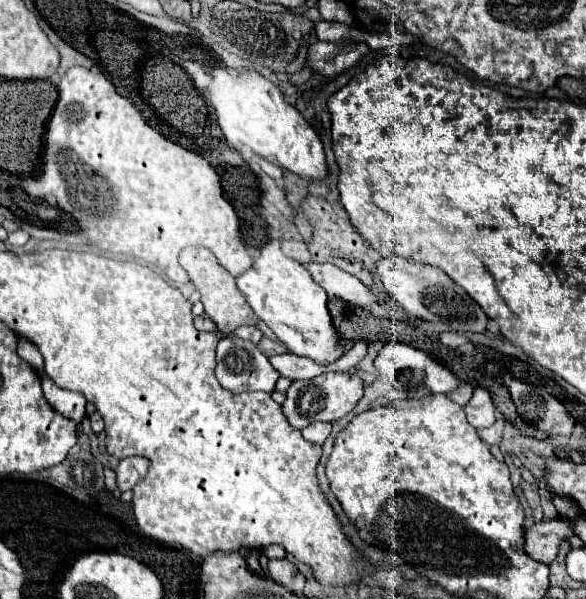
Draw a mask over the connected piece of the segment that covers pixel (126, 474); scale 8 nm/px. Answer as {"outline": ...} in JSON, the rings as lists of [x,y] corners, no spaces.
{"outline":[[[140,456],[120,460],[116,474],[118,474],[118,488],[120,490],[132,490],[146,474],[150,468],[150,460],[144,460]]]}

